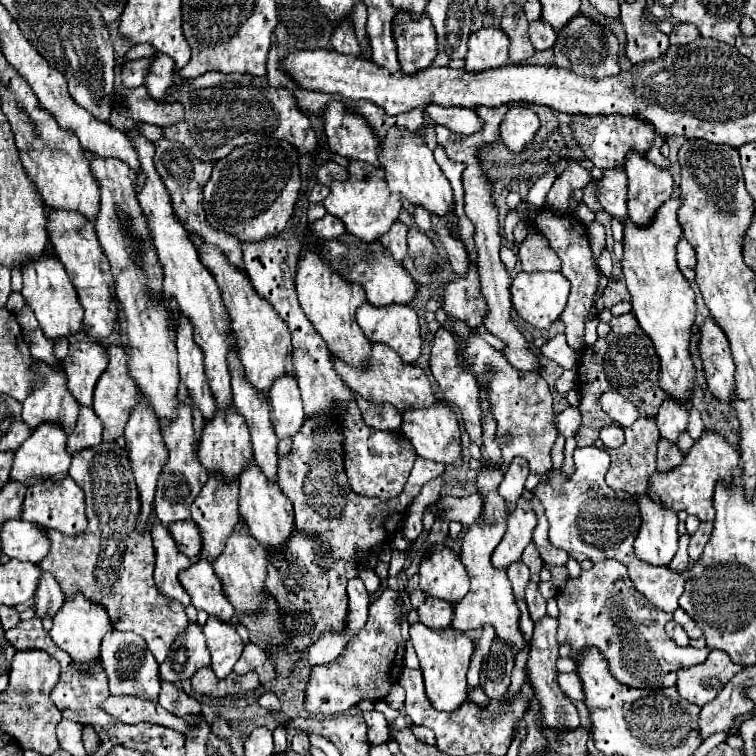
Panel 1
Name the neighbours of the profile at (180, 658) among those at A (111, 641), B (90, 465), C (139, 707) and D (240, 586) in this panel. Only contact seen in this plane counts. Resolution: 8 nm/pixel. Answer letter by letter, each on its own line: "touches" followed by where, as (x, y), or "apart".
A: touches (159, 672)
B: touches (168, 652)
C: apart
D: apart

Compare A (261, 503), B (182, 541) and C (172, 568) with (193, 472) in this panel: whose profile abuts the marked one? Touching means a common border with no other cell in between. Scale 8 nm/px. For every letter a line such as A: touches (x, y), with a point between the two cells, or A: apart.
A: apart
B: touches (179, 520)
C: touches (161, 521)

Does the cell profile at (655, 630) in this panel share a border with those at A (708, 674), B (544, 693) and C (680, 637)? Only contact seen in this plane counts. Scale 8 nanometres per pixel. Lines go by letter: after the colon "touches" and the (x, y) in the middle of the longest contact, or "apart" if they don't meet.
A: touches (690, 665)
B: touches (556, 632)
C: touches (672, 640)

